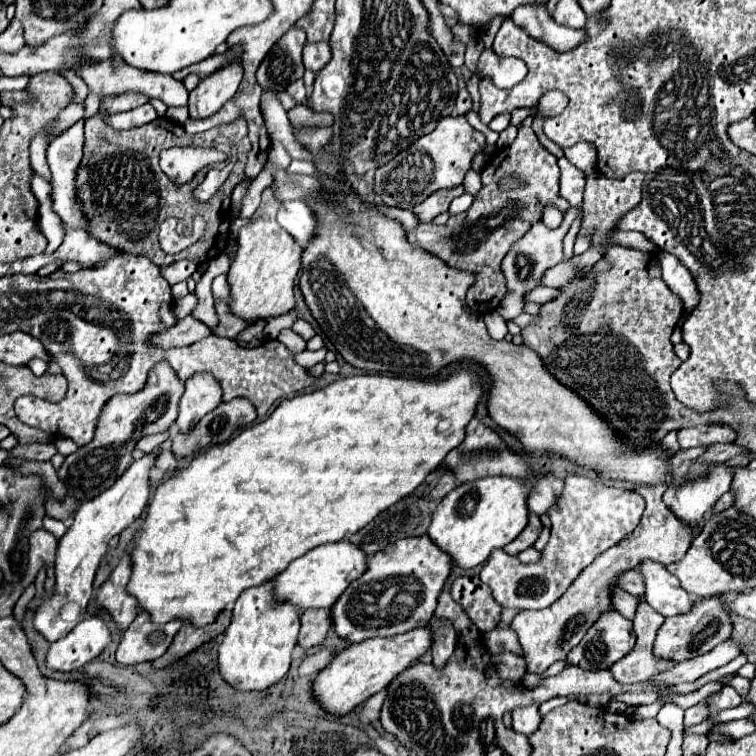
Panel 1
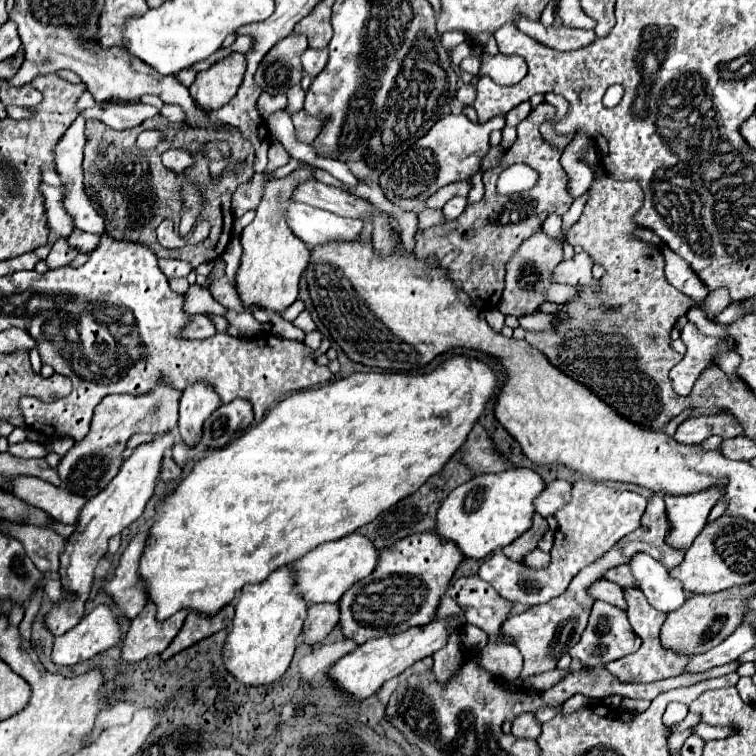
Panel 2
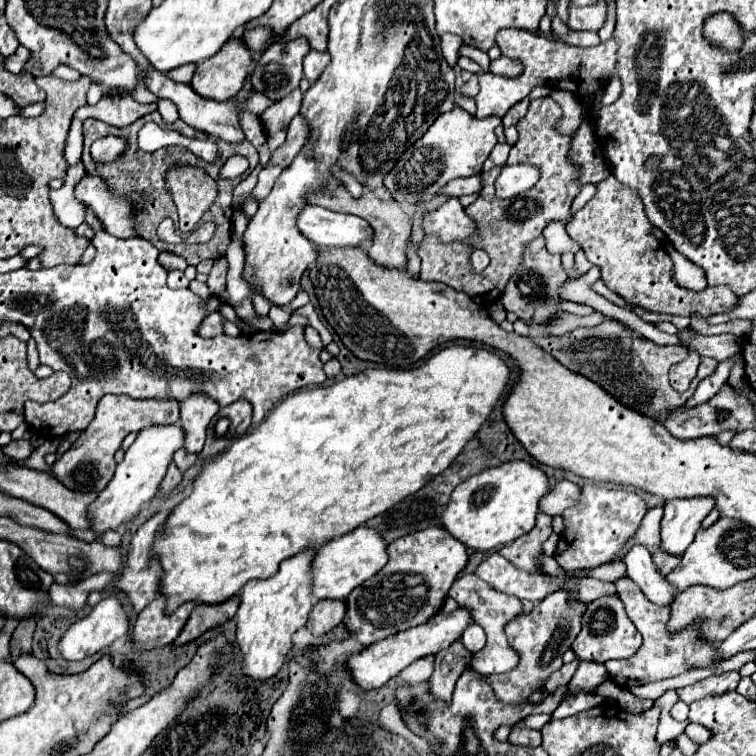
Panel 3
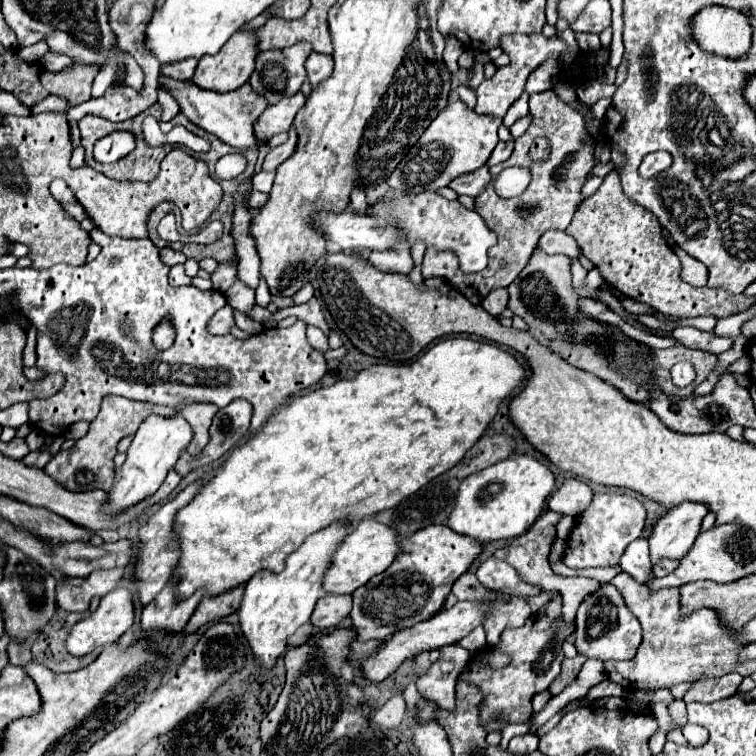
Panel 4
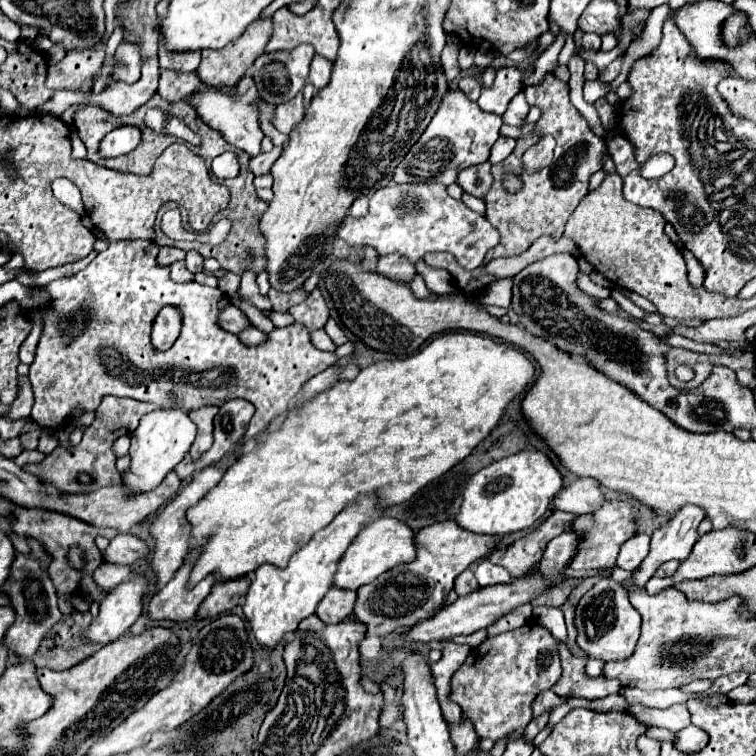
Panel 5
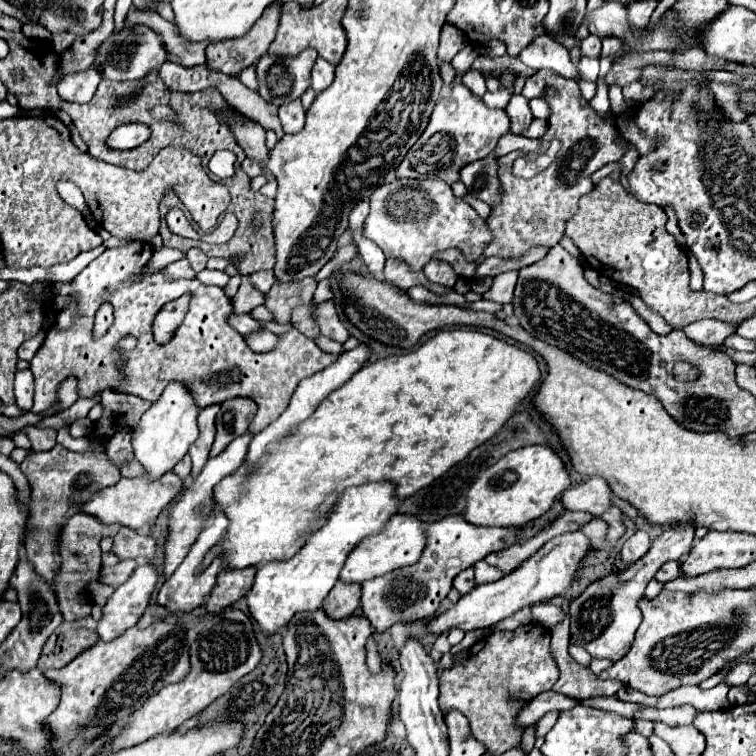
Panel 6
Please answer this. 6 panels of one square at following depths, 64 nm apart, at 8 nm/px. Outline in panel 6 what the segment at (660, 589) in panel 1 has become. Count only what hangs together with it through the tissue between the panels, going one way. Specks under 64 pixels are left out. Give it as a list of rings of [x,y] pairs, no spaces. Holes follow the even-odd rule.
[[[638,530],[634,536],[630,536],[628,540],[626,540],[626,544],[622,546],[622,560],[626,562],[626,564],[632,564],[632,562],[636,562],[638,558],[642,558],[646,552],[648,552],[648,548],[650,548],[650,538],[648,538],[648,534],[644,532],[644,530]]]

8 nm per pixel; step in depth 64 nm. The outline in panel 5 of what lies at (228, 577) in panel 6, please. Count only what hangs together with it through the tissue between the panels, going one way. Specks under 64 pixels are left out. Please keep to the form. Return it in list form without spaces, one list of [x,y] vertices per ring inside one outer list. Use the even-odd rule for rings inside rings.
[[[240,576],[240,580],[218,580],[212,586],[212,592],[208,594],[208,598],[200,604],[200,618],[206,616],[216,616],[220,612],[230,612],[236,604],[242,604],[246,590],[248,590],[250,578],[248,576]]]

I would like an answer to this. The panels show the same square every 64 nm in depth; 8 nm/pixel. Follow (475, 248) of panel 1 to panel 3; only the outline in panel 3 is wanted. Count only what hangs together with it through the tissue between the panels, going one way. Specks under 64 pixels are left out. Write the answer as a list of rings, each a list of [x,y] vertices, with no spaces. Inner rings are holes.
[[[550,96],[532,100],[528,114],[518,122],[520,138],[512,146],[506,164],[532,164],[540,170],[540,180],[528,192],[516,198],[500,200],[494,194],[494,174],[500,170],[494,168],[490,172],[484,172],[484,188],[480,190],[478,200],[466,208],[468,216],[472,216],[480,228],[480,238],[476,244],[490,254],[490,264],[486,266],[486,270],[480,274],[470,272],[468,256],[458,256],[458,250],[454,250],[454,242],[440,244],[434,236],[426,236],[422,248],[418,250],[418,256],[422,258],[422,280],[444,282],[454,290],[466,292],[478,306],[488,308],[484,304],[496,302],[498,294],[502,294],[508,280],[512,278],[512,272],[518,270],[528,242],[542,236],[542,230],[548,226],[548,222],[558,220],[566,224],[570,220],[570,206],[580,190],[580,168],[568,158],[574,134],[558,134],[556,126],[560,120],[562,108]]]

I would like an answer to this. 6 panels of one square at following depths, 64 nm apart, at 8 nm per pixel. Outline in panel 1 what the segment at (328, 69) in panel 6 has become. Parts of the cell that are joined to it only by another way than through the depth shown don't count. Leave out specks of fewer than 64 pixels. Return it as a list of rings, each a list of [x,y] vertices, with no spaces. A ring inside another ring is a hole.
[[[316,42],[316,44],[304,46],[302,60],[304,60],[304,66],[312,72],[320,72],[320,68],[324,68],[330,58],[332,58],[332,52],[328,42]]]

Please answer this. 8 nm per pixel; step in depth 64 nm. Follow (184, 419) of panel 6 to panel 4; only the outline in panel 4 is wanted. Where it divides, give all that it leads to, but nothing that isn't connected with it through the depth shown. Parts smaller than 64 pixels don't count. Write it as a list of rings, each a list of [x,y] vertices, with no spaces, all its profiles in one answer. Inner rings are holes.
[[[182,414],[176,416],[148,416],[144,424],[140,424],[134,440],[128,448],[128,458],[124,466],[116,468],[116,482],[108,490],[108,512],[120,512],[122,508],[130,508],[140,500],[152,496],[166,478],[166,472],[176,464],[180,454],[192,440],[192,426],[184,420]]]

